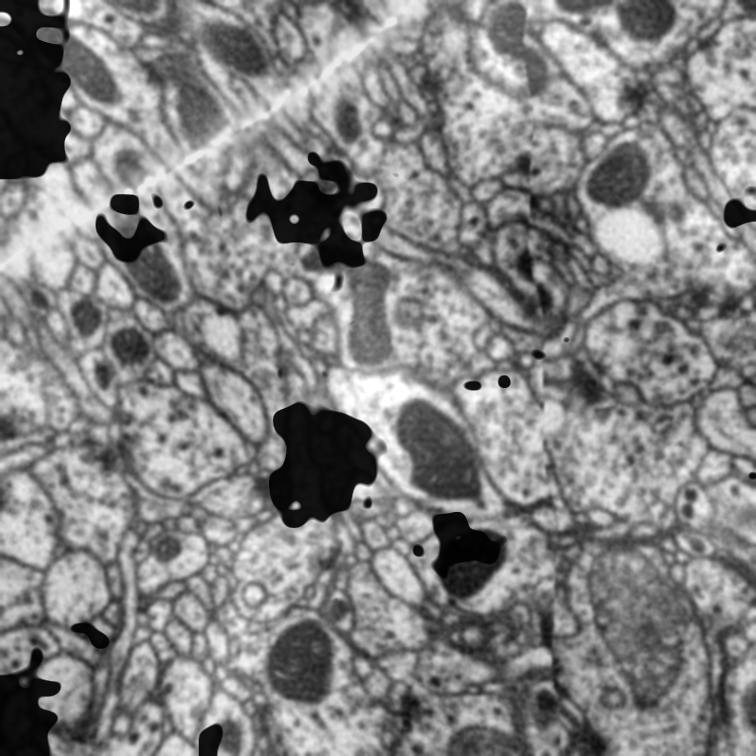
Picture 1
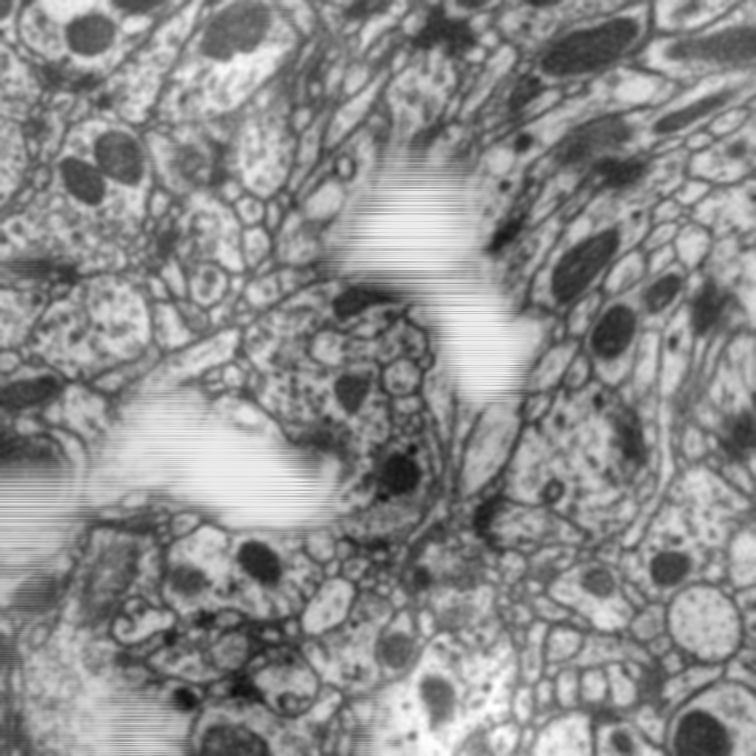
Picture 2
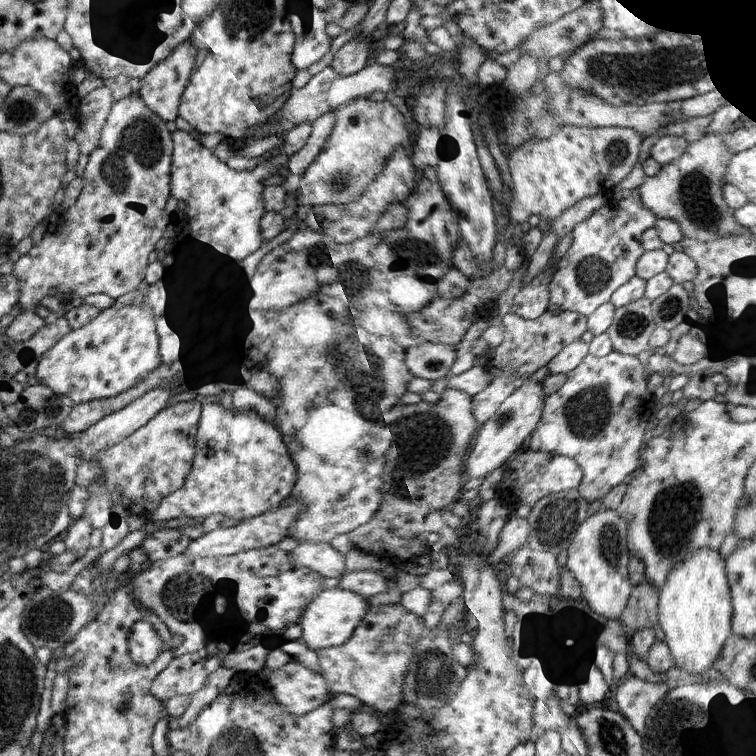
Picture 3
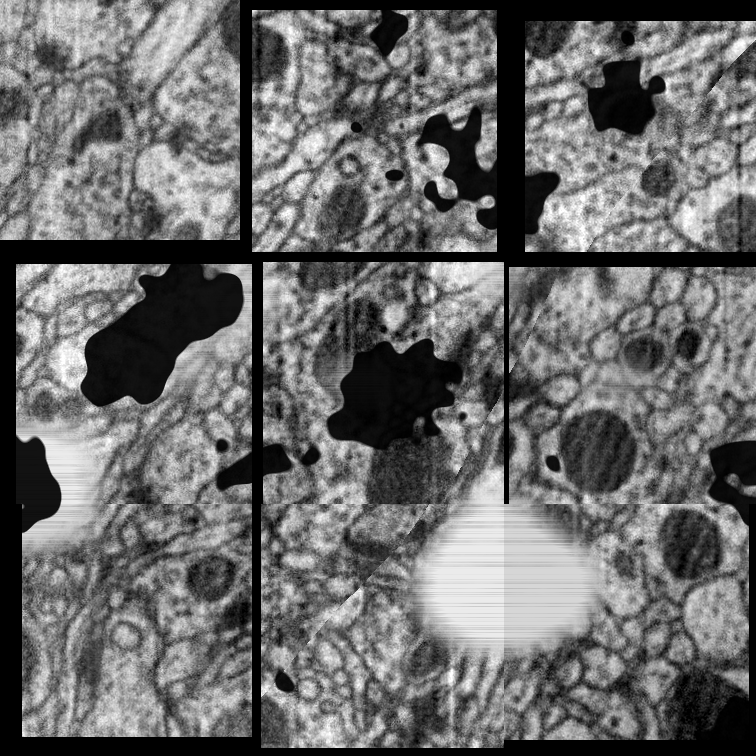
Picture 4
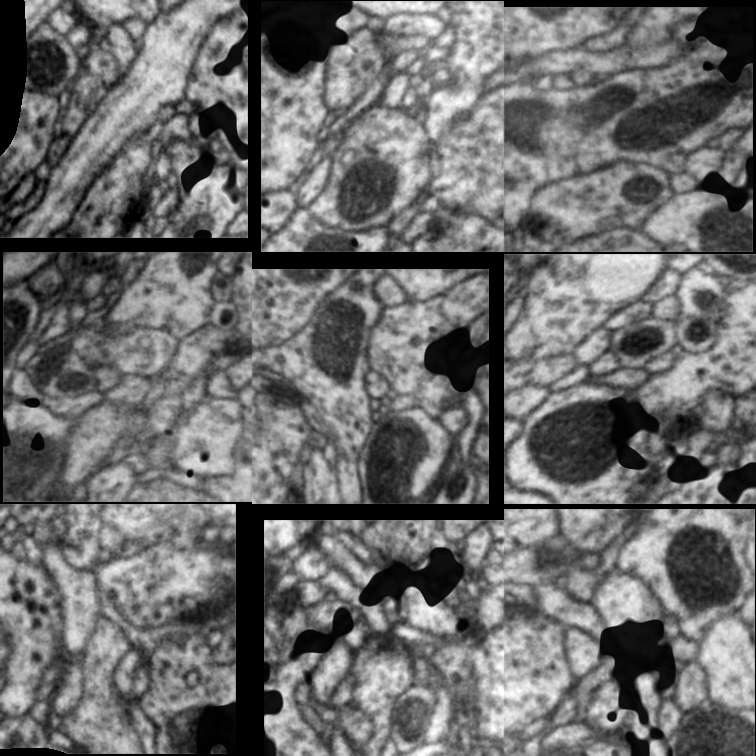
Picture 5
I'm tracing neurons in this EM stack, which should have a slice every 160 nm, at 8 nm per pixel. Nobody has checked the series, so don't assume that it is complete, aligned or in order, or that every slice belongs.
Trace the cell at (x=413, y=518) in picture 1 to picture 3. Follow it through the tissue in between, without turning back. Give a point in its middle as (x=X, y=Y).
(x=319, y=557)

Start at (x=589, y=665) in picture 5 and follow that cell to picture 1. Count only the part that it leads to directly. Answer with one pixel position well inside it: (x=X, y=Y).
(x=186, y=608)

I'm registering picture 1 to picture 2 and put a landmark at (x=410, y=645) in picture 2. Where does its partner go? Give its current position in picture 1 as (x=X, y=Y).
(x=315, y=611)

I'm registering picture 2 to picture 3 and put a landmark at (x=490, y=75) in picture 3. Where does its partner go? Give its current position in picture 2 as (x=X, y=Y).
(x=523, y=84)

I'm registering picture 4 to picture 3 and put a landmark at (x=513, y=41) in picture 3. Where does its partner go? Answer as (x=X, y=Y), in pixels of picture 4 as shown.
(x=546, y=98)

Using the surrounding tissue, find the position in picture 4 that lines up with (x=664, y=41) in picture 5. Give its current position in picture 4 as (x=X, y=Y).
(x=657, y=55)

